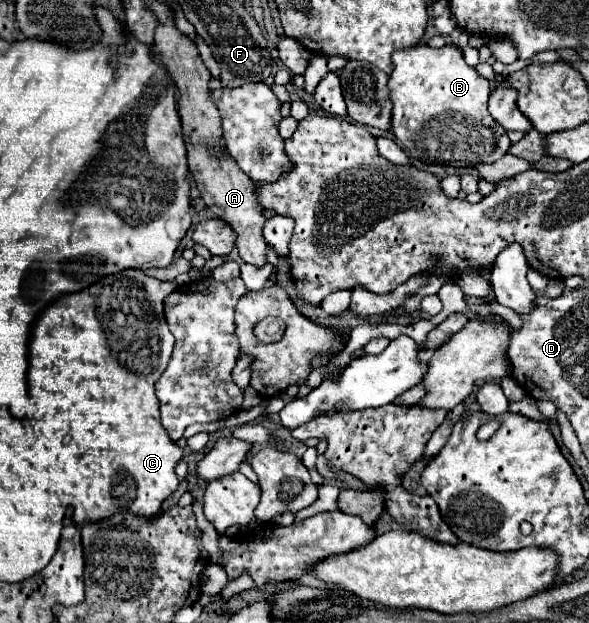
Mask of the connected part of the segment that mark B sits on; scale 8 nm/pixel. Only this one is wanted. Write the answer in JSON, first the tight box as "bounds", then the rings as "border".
{"bounds":[389,45,511,167],"border":[[[429,45],[399,49],[393,53],[393,65],[395,69],[389,75],[389,91],[393,101],[393,135],[413,159],[421,163],[451,167],[475,167],[479,163],[495,163],[507,153],[511,145],[507,131],[487,111],[491,85],[477,73],[475,67],[465,63],[457,45],[445,45],[441,49],[431,49]]]}

